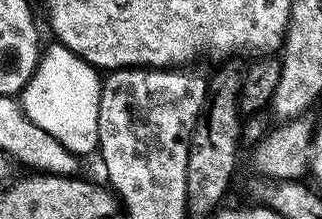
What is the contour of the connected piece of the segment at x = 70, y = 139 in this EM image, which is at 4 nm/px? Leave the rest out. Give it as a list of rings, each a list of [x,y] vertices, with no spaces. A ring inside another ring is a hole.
[[[63,45],[47,47],[37,71],[22,92],[19,103],[26,116],[69,152],[85,157],[99,149],[99,115],[104,80],[88,62]]]

